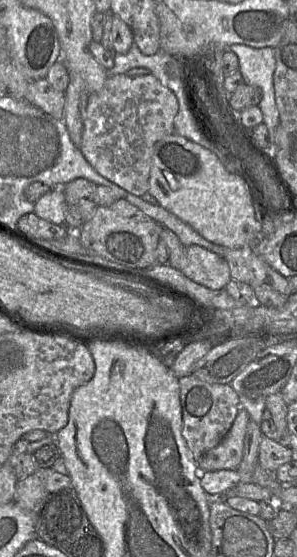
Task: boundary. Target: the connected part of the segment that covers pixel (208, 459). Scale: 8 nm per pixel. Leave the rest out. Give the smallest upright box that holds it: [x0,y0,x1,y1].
[197,408,249,473]

